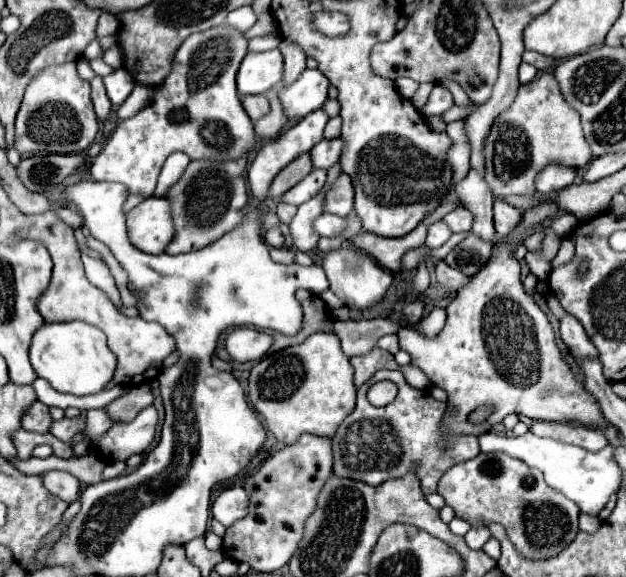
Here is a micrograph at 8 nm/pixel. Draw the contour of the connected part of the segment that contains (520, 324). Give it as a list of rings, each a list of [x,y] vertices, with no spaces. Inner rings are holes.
[[[513,241],[497,243],[487,265],[447,305],[447,323],[437,337],[429,339],[411,327],[401,327],[397,337],[399,347],[411,355],[411,365],[419,367],[433,385],[449,395],[439,449],[447,449],[457,435],[479,437],[491,431],[509,413],[527,415],[537,421],[577,421],[591,427],[609,425],[595,395],[583,389],[571,367],[561,359],[547,315],[525,291],[519,279]],[[547,387],[553,387],[553,391],[543,395]],[[479,405],[493,405],[495,411],[483,425],[475,427],[467,423],[467,415]],[[451,413],[459,419],[453,419]]]

